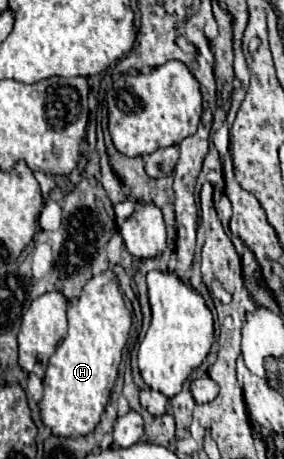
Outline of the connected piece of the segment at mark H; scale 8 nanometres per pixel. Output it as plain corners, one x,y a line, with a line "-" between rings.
112,268
88,280
76,304
68,306
68,334
48,362
44,396
40,400
42,422
54,436
68,438
94,432
118,378
120,356
128,340
130,324
132,318
118,292
116,272

